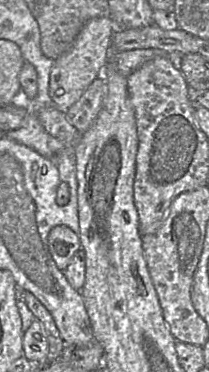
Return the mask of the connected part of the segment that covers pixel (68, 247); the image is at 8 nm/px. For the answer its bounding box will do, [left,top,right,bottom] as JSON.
[47,225,81,272]

